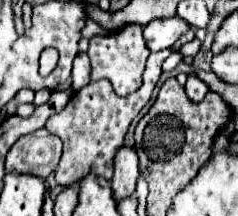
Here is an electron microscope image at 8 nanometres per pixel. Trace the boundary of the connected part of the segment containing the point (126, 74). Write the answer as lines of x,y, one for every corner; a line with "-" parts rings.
128,24
120,34
92,38
88,56
92,62
92,80
108,78
114,86
114,92
118,92
118,96
126,96
130,92
136,92
142,86
142,68
150,52
146,52
146,42
142,38
142,26

